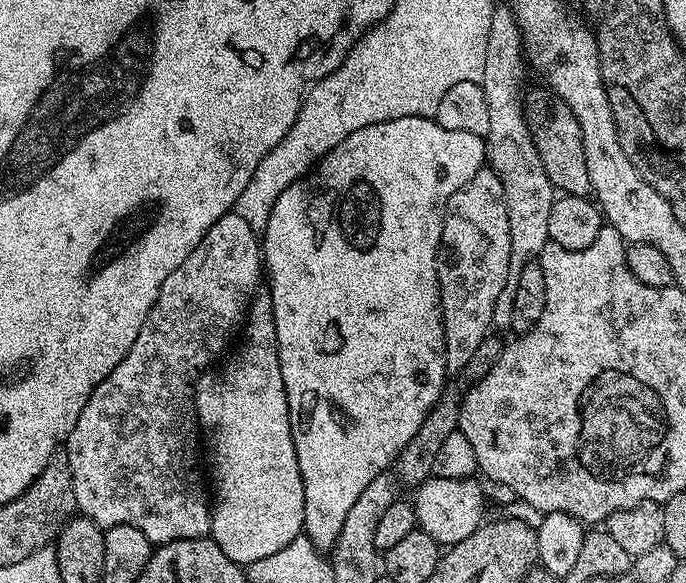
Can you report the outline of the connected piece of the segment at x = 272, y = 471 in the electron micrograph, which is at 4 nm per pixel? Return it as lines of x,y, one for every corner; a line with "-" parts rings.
260,294
253,299
242,325
239,344
240,353
237,356
229,355
228,365
217,376
212,370
208,370
197,380
195,402
199,427
207,443
208,440
212,443
210,484
214,489
214,499
210,504
210,538
220,547
222,554
226,554
226,558
230,558
235,564
247,566
258,562
258,558
278,554
282,546
301,535
304,527
304,487
302,474
298,470
298,454
294,450
286,386
282,386
271,295

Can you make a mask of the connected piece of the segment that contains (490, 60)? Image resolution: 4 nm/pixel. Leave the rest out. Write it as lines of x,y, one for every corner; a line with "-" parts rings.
506,4
497,5
492,12
490,35
486,44
483,94
489,107
489,129
484,136
484,159
487,167
497,174
505,195
506,218
510,231
510,263
506,283
498,302
494,302
492,323
498,329
511,329
510,310
514,310
515,289
522,266
539,257
549,243
550,209
556,197
556,190
542,166
541,156
534,146
532,132
525,118
522,78
526,69
523,40
516,17

